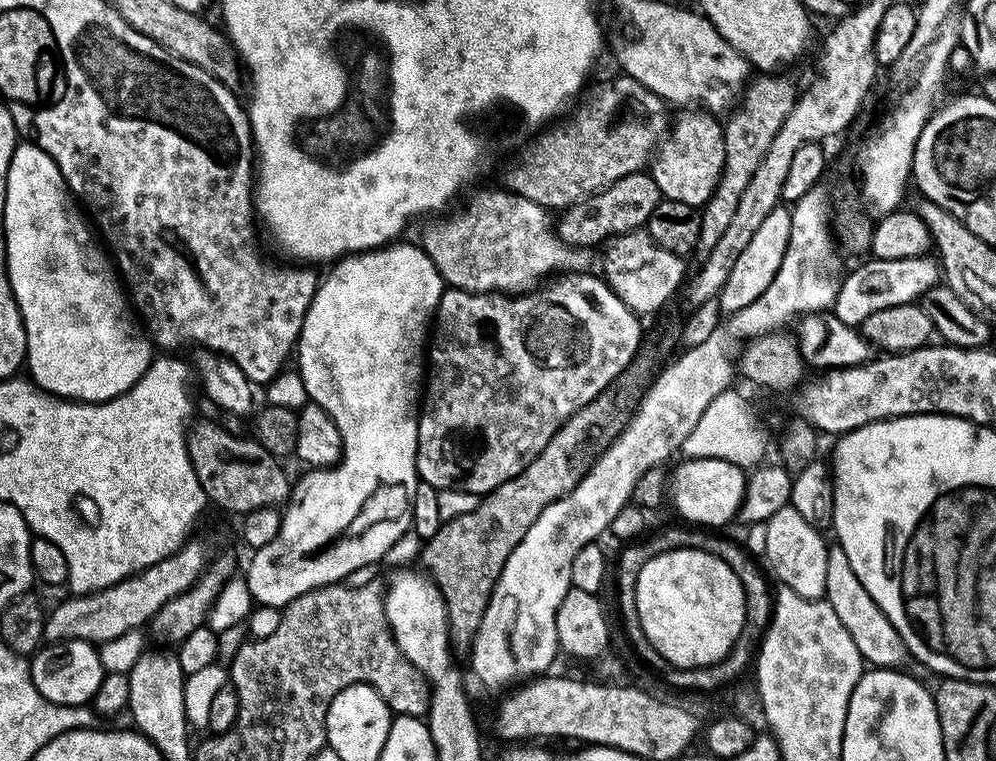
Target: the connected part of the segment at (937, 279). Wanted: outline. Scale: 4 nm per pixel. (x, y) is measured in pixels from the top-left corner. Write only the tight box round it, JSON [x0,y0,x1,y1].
[834,255,942,326]

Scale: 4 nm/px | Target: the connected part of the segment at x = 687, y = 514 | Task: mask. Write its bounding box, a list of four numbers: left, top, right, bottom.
[666,458,746,526]

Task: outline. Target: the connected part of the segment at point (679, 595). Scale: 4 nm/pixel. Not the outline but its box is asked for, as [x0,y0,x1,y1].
[636,548,746,670]

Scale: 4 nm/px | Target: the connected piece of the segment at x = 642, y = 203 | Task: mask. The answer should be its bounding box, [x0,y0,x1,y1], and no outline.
[558,171,661,250]

